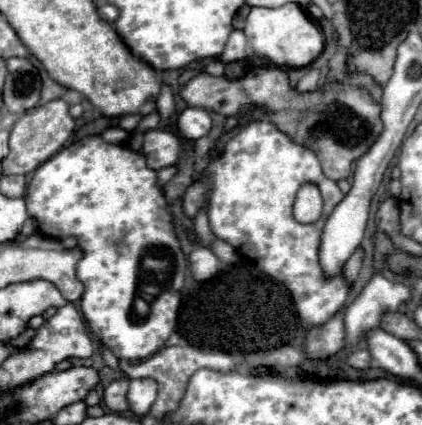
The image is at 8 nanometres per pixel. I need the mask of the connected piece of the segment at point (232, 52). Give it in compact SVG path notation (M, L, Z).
M235 29L231 35L229 35L229 41L225 45L225 51L221 53L221 61L223 63L233 63L233 61L243 61L251 57L251 49L247 45L247 39L245 39L245 33Z

